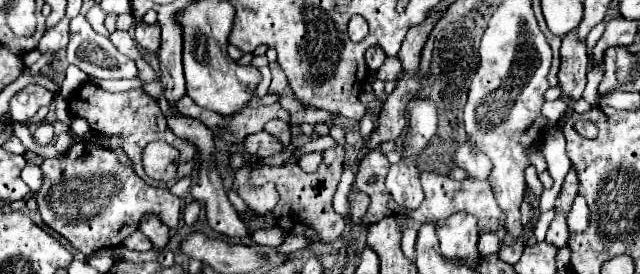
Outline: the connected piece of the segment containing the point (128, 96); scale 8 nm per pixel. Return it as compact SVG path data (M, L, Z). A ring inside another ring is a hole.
M86 82L80 90L76 90L70 96L70 112L76 114L76 116L86 118L88 124L90 124L90 128L96 130L96 132L100 132L100 134L106 134L106 136L118 134L118 136L122 136L122 150L132 160L136 174L149 185L155 186L155 180L147 176L140 162L142 162L142 150L152 140L164 140L164 142L168 142L168 144L172 144L172 146L178 148L180 157L177 172L178 177L176 178L180 179L184 176L190 176L192 170L194 170L194 166L196 166L194 164L196 150L194 148L180 148L182 140L176 138L170 132L170 128L166 124L166 118L164 118L160 106L158 106L158 102L150 94L146 94L144 90L140 90L140 88L112 94L112 92L106 92L106 90L98 88L98 86L94 86L92 82ZM116 124L120 124L120 126L116 128Z

